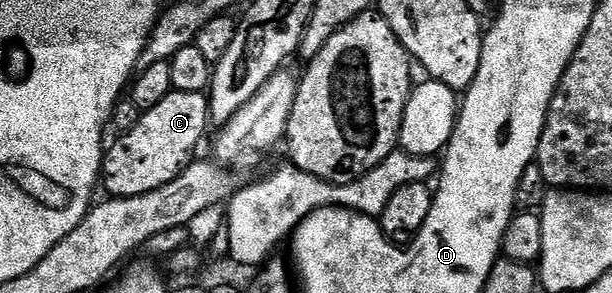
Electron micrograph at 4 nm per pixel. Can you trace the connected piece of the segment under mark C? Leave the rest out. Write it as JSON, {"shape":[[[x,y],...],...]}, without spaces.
{"shape":[[[174,90],[155,108],[144,111],[135,128],[122,133],[113,147],[106,149],[101,163],[100,181],[105,186],[105,194],[115,198],[127,196],[143,196],[143,192],[155,192],[155,188],[163,188],[163,184],[171,184],[175,176],[182,174],[195,160],[193,154],[197,145],[205,138],[205,129],[210,128],[209,99],[205,94],[195,92],[179,92]]]}

